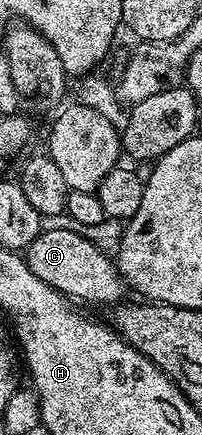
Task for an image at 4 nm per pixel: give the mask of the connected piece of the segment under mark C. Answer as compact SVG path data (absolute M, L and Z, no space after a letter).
M45 228L39 233L37 240L33 240L33 244L29 244L25 251L29 272L33 272L33 276L45 280L45 284L49 284L49 288L53 288L68 299L80 298L83 302L100 302L104 308L122 303L125 298L123 295L125 283L112 255L110 258L101 247L94 246L83 235L86 233L75 228L70 229Z

